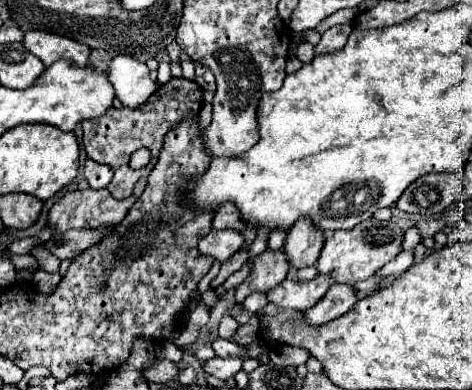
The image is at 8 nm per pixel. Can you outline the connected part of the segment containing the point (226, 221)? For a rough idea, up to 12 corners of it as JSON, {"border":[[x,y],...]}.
{"border":[[223,205],[217,209],[213,229],[243,231],[237,205]]}

